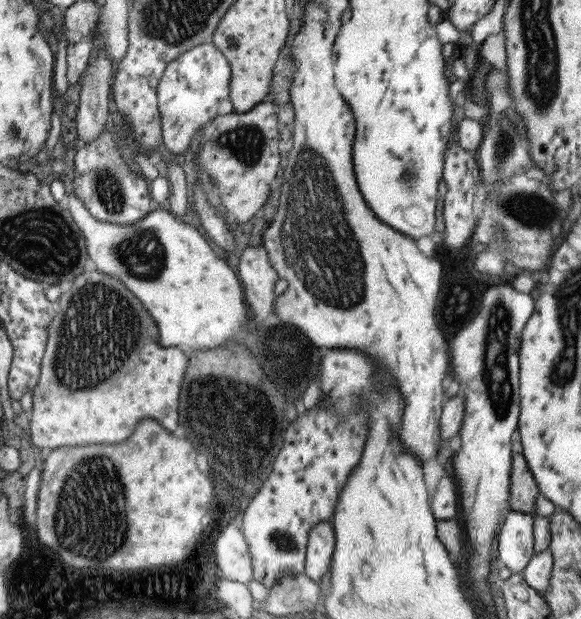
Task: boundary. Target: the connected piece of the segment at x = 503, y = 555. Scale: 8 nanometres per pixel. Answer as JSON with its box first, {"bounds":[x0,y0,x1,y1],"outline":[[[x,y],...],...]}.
{"bounds":[498,511,534,574],"outline":[[[510,511],[498,537],[498,562],[513,574],[522,574],[534,553],[533,514]]]}

